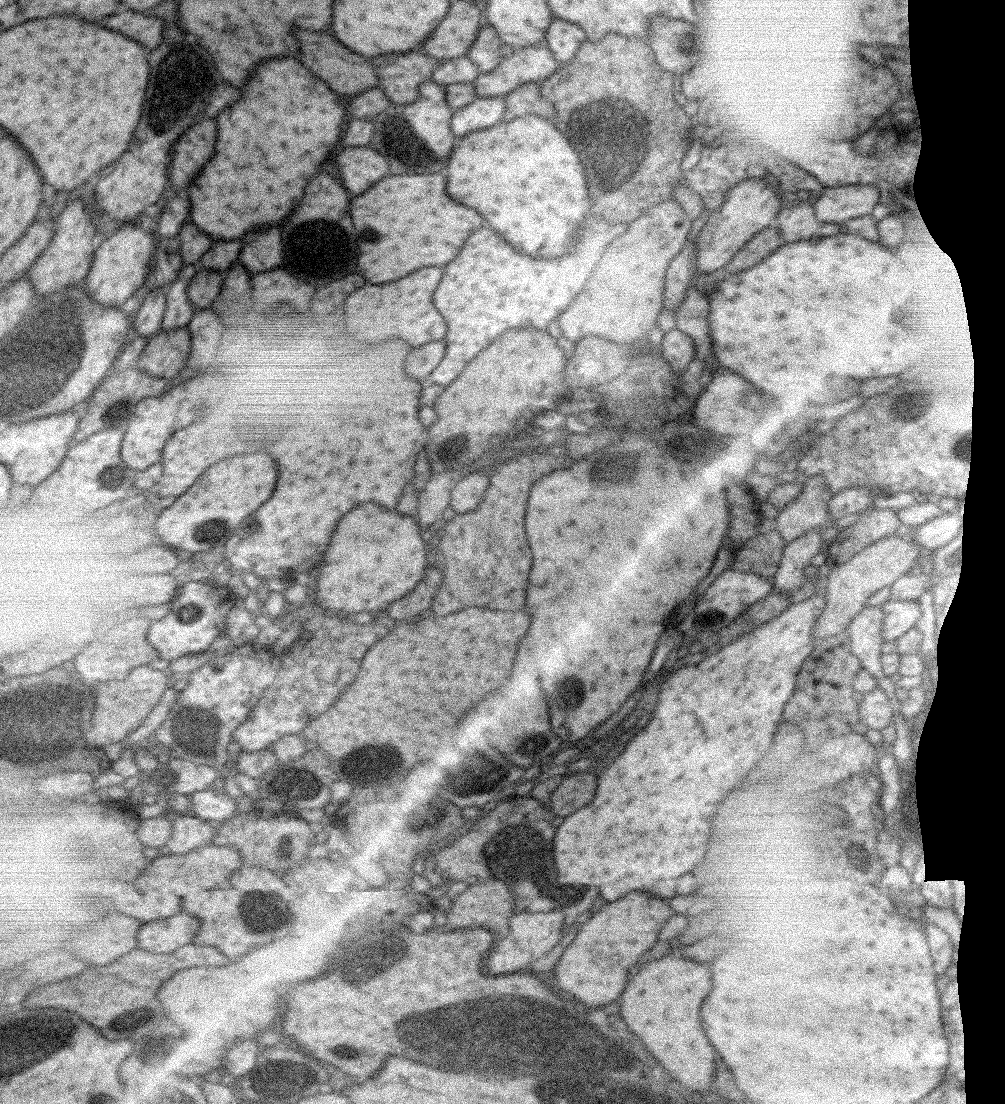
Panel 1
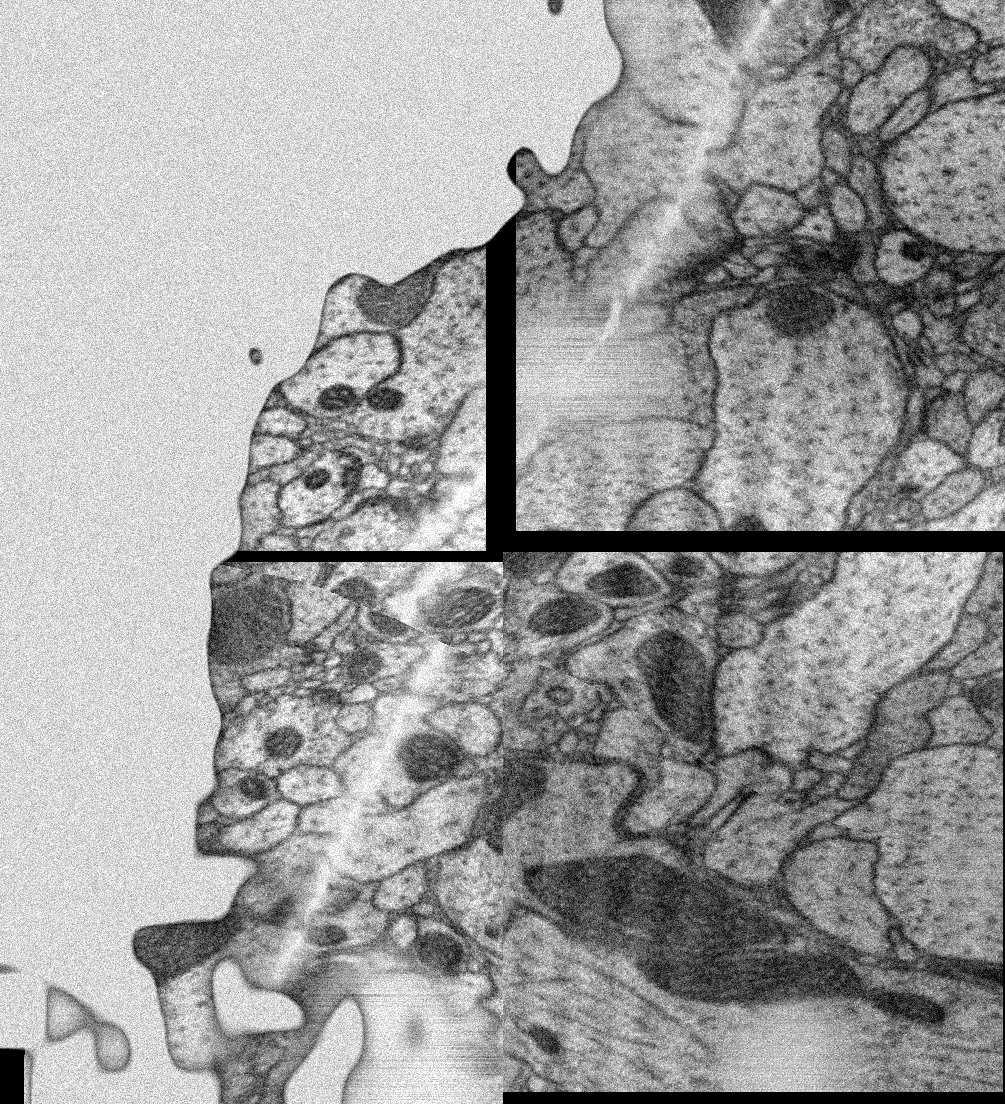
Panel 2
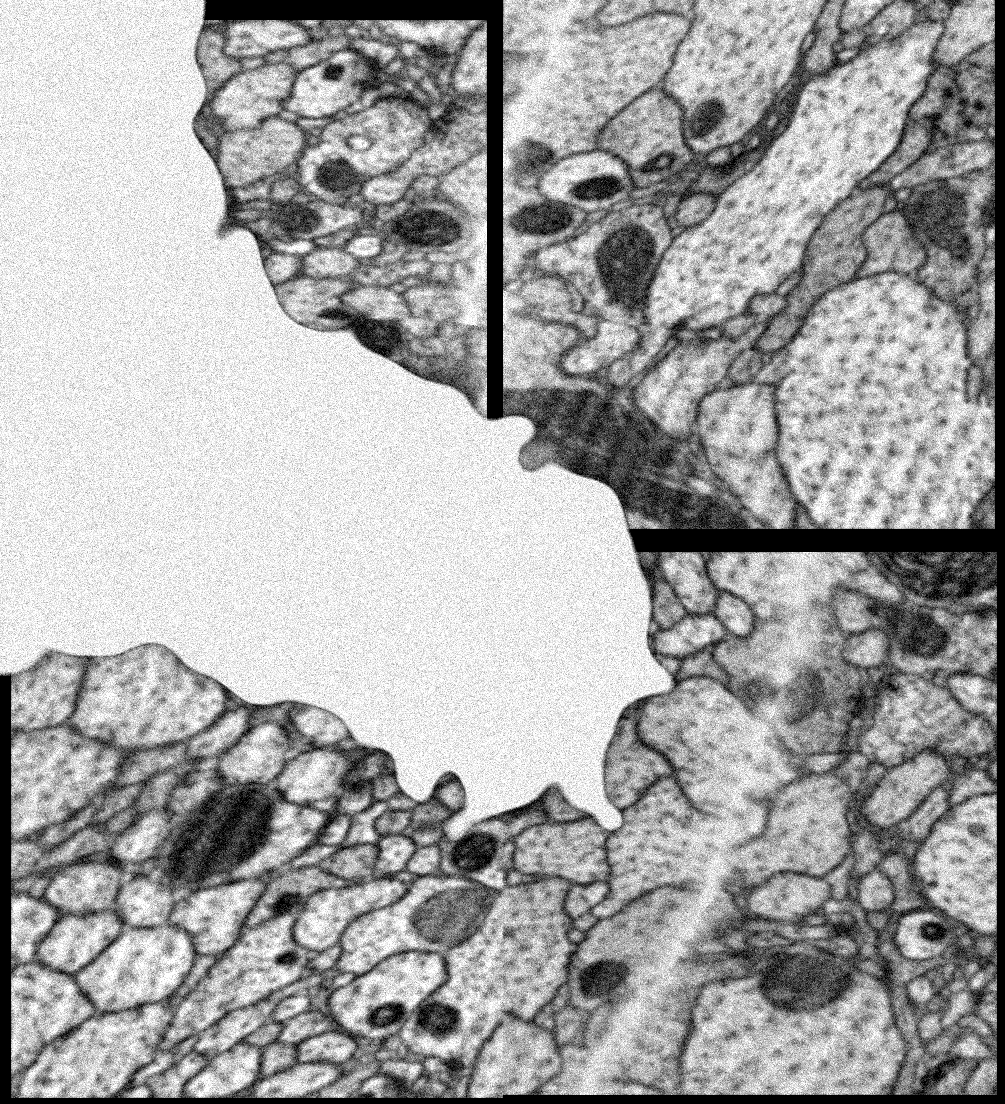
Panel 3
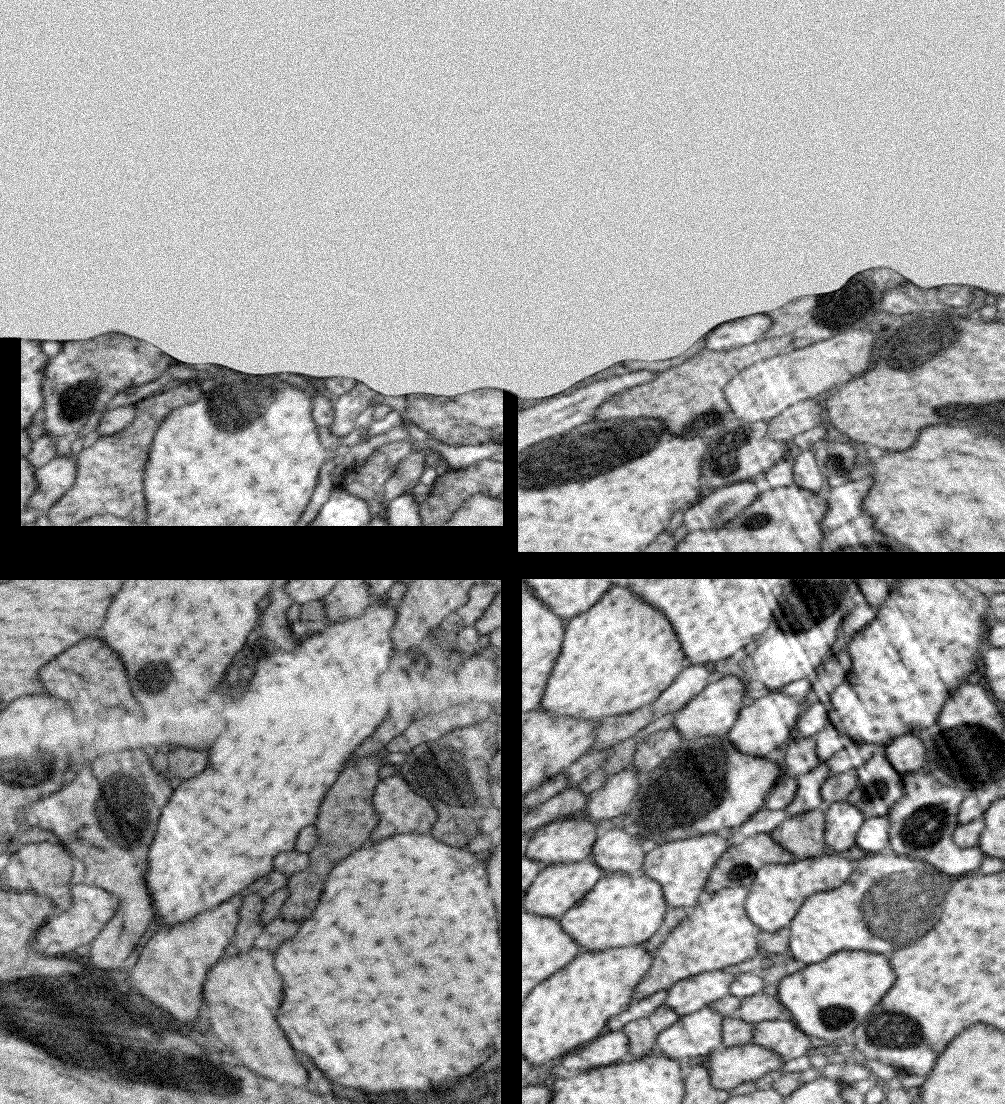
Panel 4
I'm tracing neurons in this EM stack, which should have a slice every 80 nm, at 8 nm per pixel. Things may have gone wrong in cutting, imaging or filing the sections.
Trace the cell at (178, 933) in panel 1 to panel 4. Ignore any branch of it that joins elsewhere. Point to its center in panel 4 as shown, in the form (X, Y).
(739, 334)

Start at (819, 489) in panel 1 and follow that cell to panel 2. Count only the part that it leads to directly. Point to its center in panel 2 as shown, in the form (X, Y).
(985, 388)

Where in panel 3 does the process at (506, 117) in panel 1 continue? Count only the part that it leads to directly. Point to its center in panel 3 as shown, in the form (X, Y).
(703, 664)

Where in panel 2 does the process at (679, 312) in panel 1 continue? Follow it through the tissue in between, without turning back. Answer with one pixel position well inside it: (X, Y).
(864, 181)

